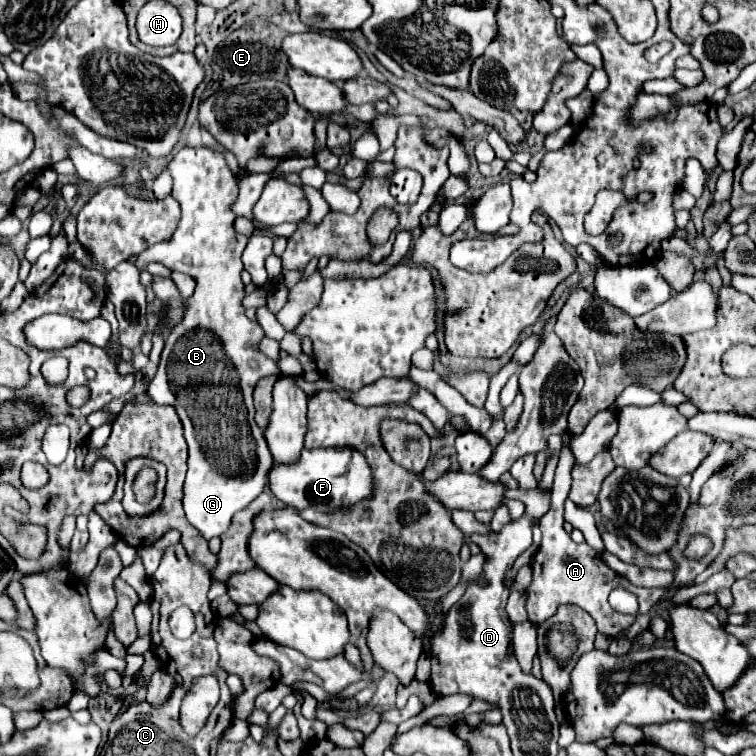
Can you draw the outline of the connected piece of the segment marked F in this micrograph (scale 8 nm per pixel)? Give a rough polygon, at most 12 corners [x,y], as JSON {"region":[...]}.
{"region":[[350,447],[304,449],[272,467],[274,497],[296,511],[370,499],[374,475]]}

